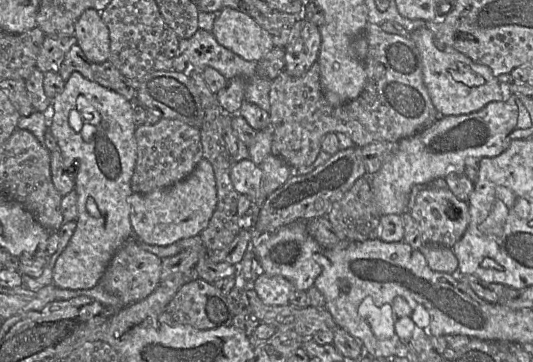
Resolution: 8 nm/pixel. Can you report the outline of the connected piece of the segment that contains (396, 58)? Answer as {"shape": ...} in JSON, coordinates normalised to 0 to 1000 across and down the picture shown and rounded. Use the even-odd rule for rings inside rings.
{"shape":[[[690,61],[675,102],[662,119],[662,141],[687,196],[687,229],[677,260],[642,290],[621,290],[610,271],[600,229],[598,174],[563,213],[542,207],[535,193],[508,224],[507,362],[512,378],[510,425],[525,434],[550,470],[583,456],[602,417],[602,392],[614,367],[651,373],[670,406],[704,390],[747,392],[769,378],[827,323],[816,301],[794,227],[790,149],[777,113],[765,99],[732,94],[707,66]]]}

